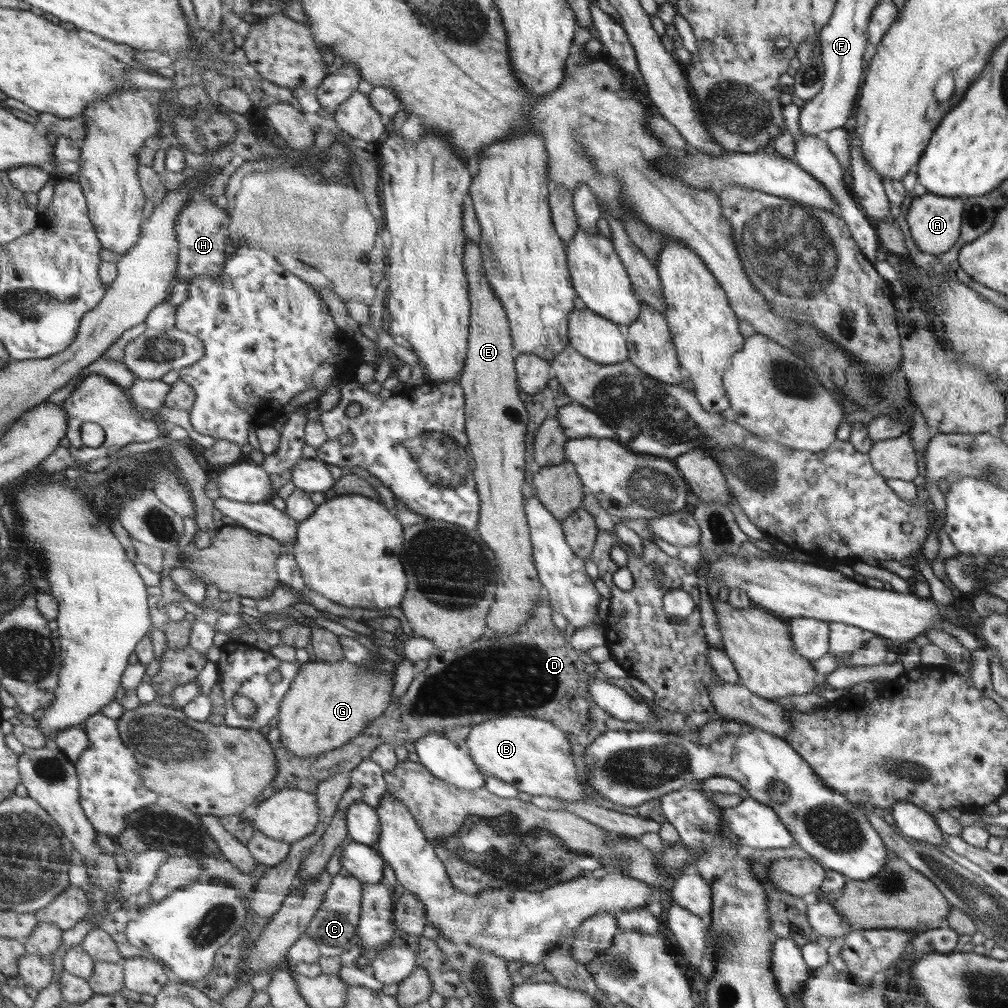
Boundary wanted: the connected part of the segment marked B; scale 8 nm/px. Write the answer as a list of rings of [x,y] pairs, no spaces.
[[[504,716],[474,726],[465,746],[485,777],[493,776],[509,782],[531,796],[549,796],[562,801],[586,800],[568,742],[564,732],[550,722],[530,716]]]

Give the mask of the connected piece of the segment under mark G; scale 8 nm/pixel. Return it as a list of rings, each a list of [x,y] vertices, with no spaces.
[[[376,658],[376,670],[350,662],[315,662],[302,664],[287,697],[280,703],[279,728],[283,747],[296,758],[312,758],[346,745],[352,738],[388,710],[392,698],[394,664]]]

